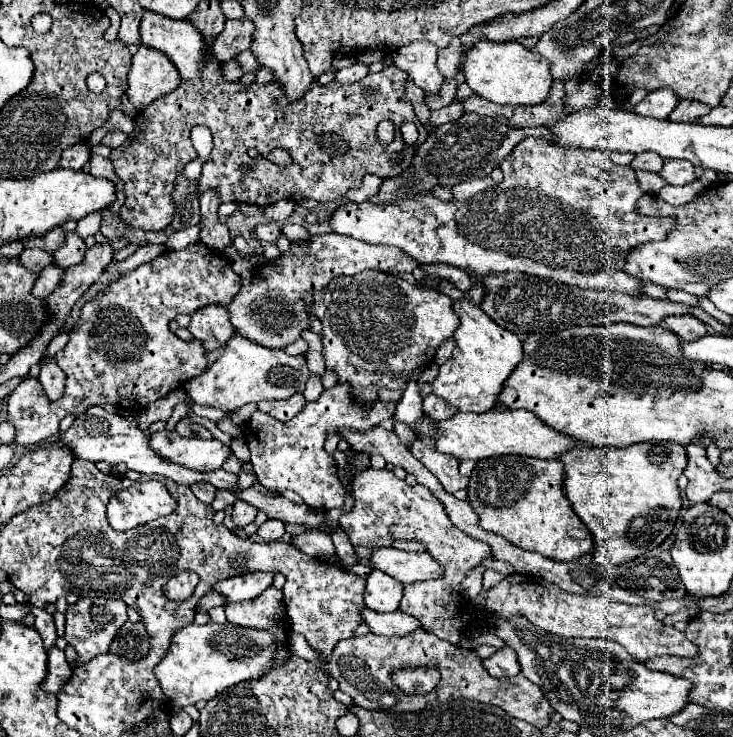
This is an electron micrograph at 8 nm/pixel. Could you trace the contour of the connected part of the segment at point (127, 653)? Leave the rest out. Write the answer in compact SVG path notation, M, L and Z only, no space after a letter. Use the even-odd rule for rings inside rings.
M127 621L115 635L115 639L109 645L109 653L125 657L127 661L139 661L143 657L147 657L151 649L149 643L149 633L145 629L145 625L139 623L131 623Z

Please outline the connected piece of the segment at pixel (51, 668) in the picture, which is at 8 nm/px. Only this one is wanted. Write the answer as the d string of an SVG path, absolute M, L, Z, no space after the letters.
M53 647L53 649L47 651L47 655L49 655L49 659L47 659L47 677L41 683L41 689L47 691L47 693L59 693L61 687L69 681L73 671L71 671L71 667L65 659L65 653L61 649Z

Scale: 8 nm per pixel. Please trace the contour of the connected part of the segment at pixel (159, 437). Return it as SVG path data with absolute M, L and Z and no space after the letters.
M155 431L149 435L149 447L167 461L177 465L211 473L223 465L229 457L229 449L217 439L199 439L199 437L181 437L177 431Z

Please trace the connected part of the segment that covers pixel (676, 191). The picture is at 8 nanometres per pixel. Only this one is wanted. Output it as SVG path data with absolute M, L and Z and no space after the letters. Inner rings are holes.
M693 181L689 185L683 185L683 187L675 187L675 185L665 185L661 191L659 191L659 199L667 201L669 205L685 205L689 201L693 201L695 197L699 197L703 193L703 185L701 181Z

